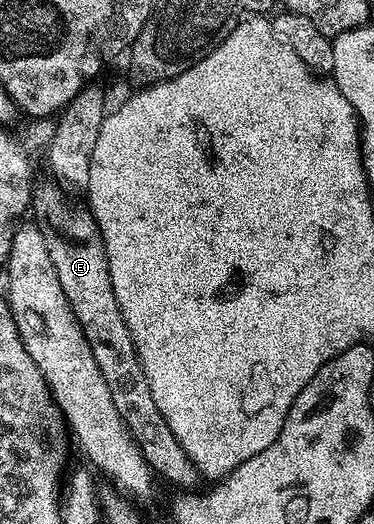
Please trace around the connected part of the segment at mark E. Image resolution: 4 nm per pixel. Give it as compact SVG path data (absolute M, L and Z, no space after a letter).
M38 205L35 209L43 228L49 234L60 236L52 234L48 237L50 259L54 263L54 271L58 271L58 283L62 283L62 291L66 291L66 299L82 327L82 335L86 343L90 343L90 351L94 351L94 363L98 363L98 371L102 371L102 379L106 379L106 387L110 387L110 399L114 399L118 415L122 415L153 474L157 478L165 477L172 485L181 485L181 490L191 490L195 486L192 484L201 480L200 472L186 451L182 451L174 431L166 427L162 411L158 411L158 403L154 403L154 395L150 395L150 383L146 383L134 339L122 319L118 299L114 299L104 240L100 237L96 220L84 207L79 209L76 205L68 205L60 210L56 205Z

